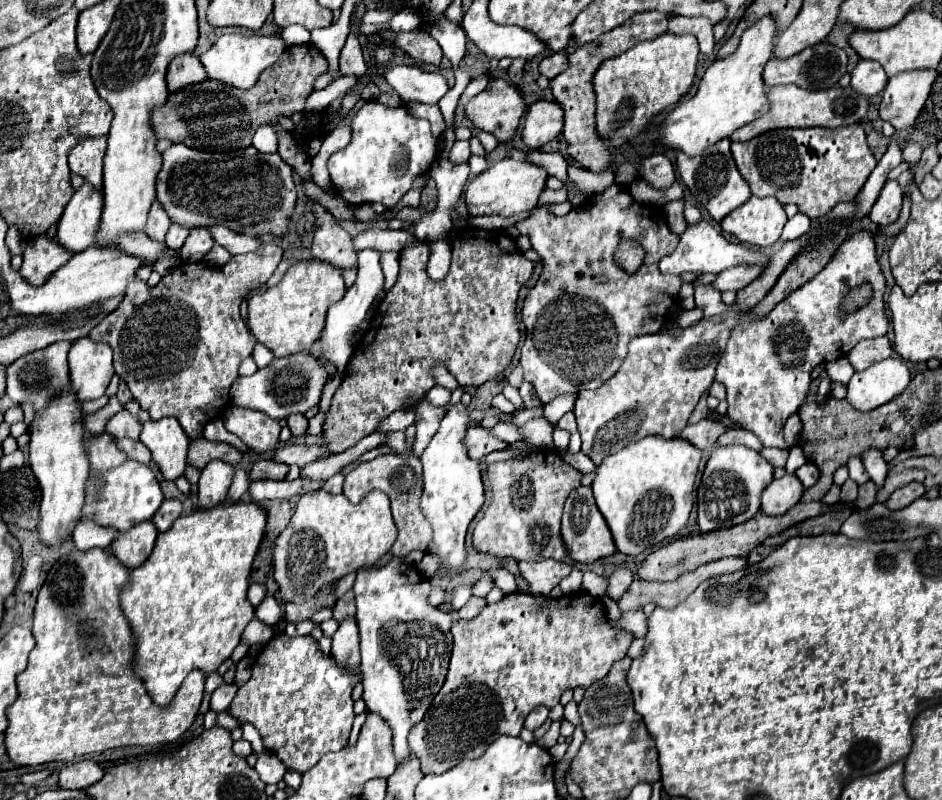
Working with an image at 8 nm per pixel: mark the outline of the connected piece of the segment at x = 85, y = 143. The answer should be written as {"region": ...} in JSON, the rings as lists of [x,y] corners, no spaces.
{"region":[[[106,137],[98,139],[80,139],[70,151],[68,163],[70,171],[82,175],[92,185],[102,189],[102,159],[106,153]]]}

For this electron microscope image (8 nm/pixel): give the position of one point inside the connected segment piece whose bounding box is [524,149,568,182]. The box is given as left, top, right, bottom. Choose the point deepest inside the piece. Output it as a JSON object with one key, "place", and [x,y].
{"place":[556,165]}

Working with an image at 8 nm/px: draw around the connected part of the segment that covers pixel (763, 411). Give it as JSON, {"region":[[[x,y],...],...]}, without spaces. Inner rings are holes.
{"region":[[[860,229],[838,247],[818,275],[792,291],[766,317],[756,319],[752,309],[742,311],[716,367],[716,381],[726,387],[728,417],[738,427],[752,431],[764,447],[784,449],[782,425],[804,403],[812,381],[812,369],[846,357],[848,351],[864,339],[886,335],[884,287],[886,283],[876,261],[874,237],[870,231]],[[862,283],[870,283],[872,287],[870,301],[852,313],[844,313],[844,297]]]}

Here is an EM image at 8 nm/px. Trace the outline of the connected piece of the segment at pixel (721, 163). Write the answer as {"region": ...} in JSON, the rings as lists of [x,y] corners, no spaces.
{"region":[[[722,139],[720,143],[708,147],[706,155],[696,155],[696,157],[686,157],[684,153],[678,153],[676,159],[678,173],[684,181],[684,185],[690,189],[690,193],[706,207],[710,217],[714,221],[722,221],[730,211],[740,207],[750,199],[750,187],[744,181],[744,177],[738,173],[736,163],[730,153],[730,139]]]}

